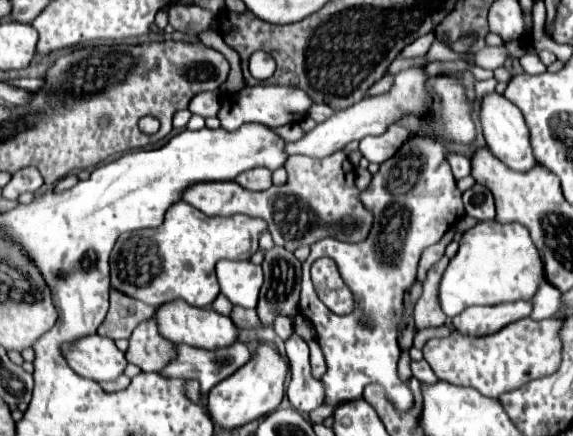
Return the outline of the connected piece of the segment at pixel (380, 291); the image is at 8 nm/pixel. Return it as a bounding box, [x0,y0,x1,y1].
[299,134,465,410]

